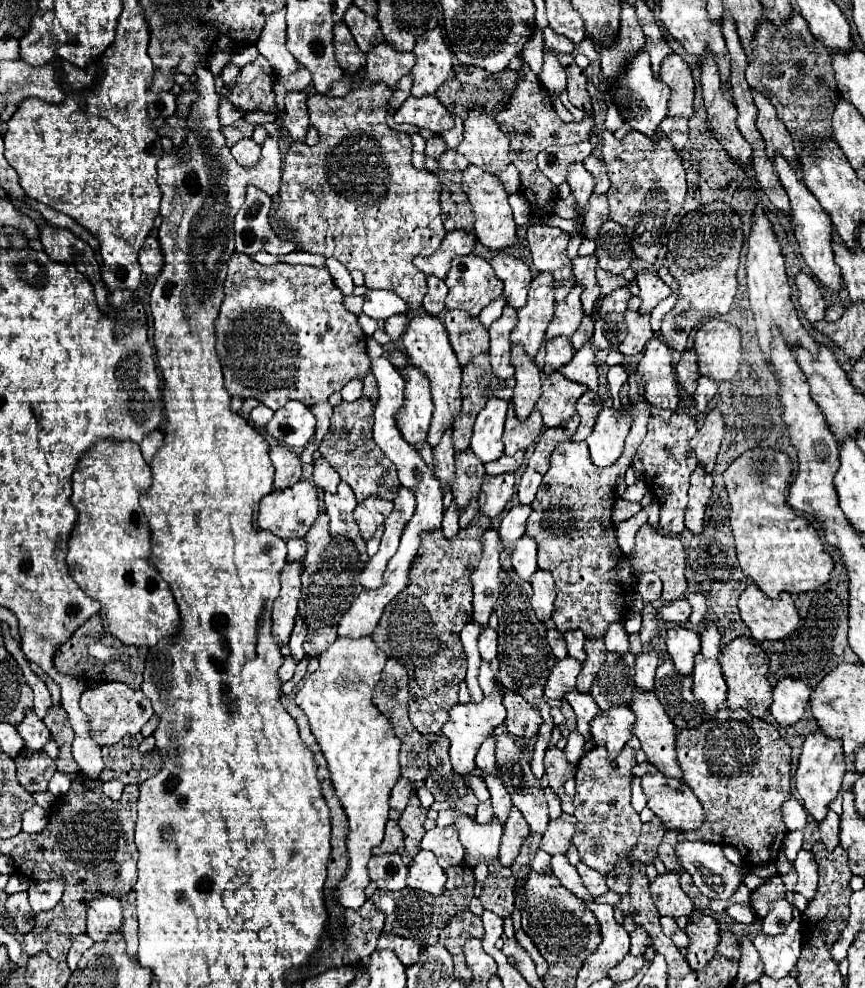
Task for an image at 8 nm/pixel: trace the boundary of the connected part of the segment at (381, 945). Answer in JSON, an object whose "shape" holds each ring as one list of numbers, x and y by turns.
{"shape":[[382,933,378,937,378,947,376,949,390,949,396,953,396,957,406,965,414,965,418,963,418,957,420,957,420,945,416,941,410,941,410,939,402,939,398,935,388,935,388,933]]}

